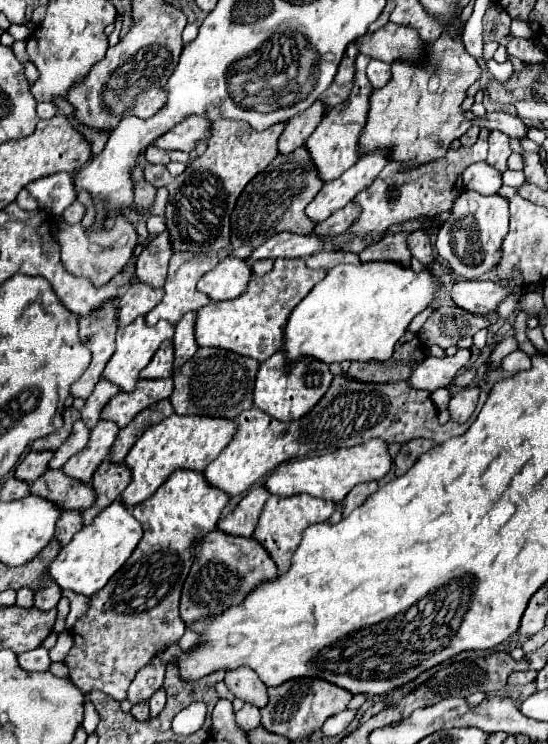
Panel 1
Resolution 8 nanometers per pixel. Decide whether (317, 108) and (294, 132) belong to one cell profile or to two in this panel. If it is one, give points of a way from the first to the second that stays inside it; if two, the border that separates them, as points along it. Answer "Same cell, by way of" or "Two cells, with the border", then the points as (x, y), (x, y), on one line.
Same cell, by way of (294, 130)

